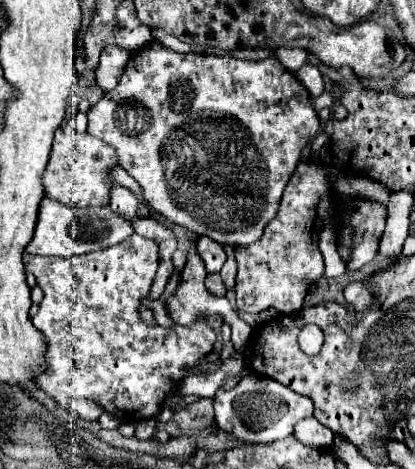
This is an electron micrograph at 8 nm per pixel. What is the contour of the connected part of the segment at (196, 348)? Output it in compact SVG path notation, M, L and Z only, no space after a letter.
M131 235L129 241L125 239L103 251L91 251L71 259L33 257L27 263L27 273L35 275L37 285L45 293L39 313L33 317L33 325L43 333L47 343L47 369L35 377L35 383L53 397L55 403L69 409L71 399L91 399L125 423L143 421L157 417L163 401L175 391L179 381L201 375L199 361L205 359L215 345L215 331L205 319L199 319L195 325L171 323L171 327L147 325L141 319L141 301L151 293L157 267L159 245L139 235Z

